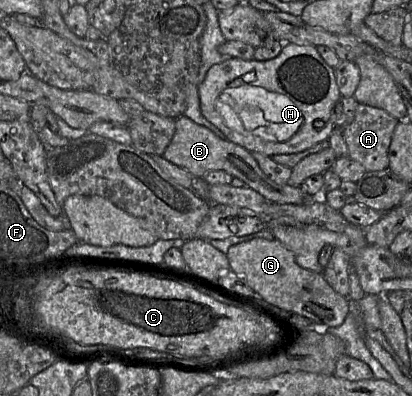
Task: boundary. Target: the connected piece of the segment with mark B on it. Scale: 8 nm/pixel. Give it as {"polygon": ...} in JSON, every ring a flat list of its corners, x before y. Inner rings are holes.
{"polygon":[[184,115,176,118,174,136,162,157,187,170,192,175,201,178,210,171,226,171,234,178,242,180,247,187,257,191,266,200,272,202,302,204,310,200,299,187,289,185,288,183,279,185,271,181,247,149,225,138,220,138,208,128,195,123]]}

